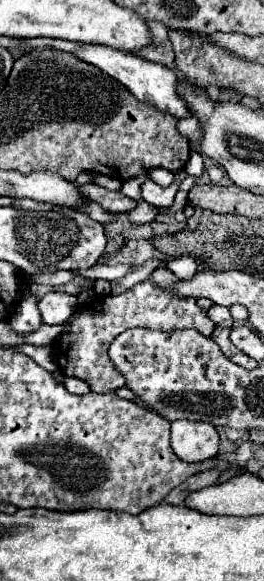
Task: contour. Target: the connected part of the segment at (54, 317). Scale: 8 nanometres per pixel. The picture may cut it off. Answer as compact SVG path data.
M53 291L53 293L47 293L37 307L41 313L41 321L45 325L63 325L73 315L77 307L77 297L61 291Z

